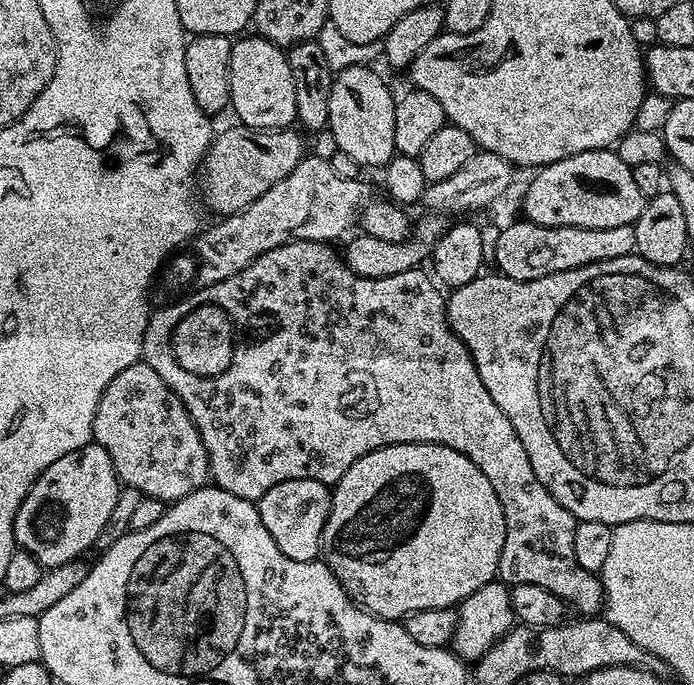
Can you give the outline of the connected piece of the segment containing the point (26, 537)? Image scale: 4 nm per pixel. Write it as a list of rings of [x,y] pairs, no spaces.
[[[95,442],[58,458],[58,462],[50,462],[34,486],[30,486],[14,518],[17,545],[45,570],[77,559],[99,541],[114,510],[114,502],[118,502],[121,487],[110,454]]]

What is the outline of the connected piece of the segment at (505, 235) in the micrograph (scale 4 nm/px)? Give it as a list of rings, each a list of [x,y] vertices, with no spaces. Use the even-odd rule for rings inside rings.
[[[526,219],[508,224],[496,236],[496,264],[499,275],[515,280],[533,280],[562,270],[574,270],[610,258],[631,256],[636,251],[632,225],[610,226],[610,230],[590,230],[582,226],[543,228]]]

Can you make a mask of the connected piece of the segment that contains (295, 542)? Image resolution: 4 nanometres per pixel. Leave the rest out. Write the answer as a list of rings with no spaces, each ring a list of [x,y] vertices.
[[[291,480],[274,486],[258,502],[262,526],[270,530],[270,538],[278,542],[278,550],[294,562],[310,562],[321,555],[320,539],[330,514],[332,493],[329,485],[317,480]]]

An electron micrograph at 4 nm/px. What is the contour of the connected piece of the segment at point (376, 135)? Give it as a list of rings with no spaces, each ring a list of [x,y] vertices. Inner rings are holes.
[[[352,64],[335,73],[330,86],[330,118],[329,130],[334,134],[342,152],[350,154],[354,162],[362,166],[368,164],[379,169],[397,155],[394,146],[394,110],[397,97],[392,96],[384,80],[372,68],[363,68],[360,64]]]

